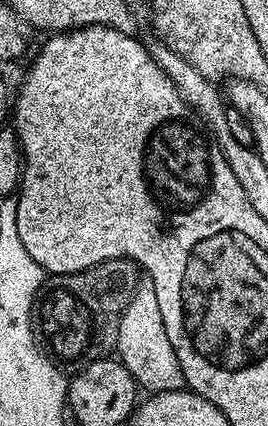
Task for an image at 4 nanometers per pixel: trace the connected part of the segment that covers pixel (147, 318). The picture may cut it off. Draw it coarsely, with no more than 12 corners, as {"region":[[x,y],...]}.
{"region":[[140,280],[118,325],[118,360],[140,390],[184,388],[157,291]]}

